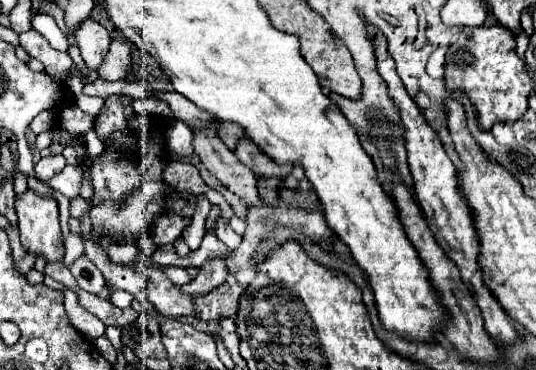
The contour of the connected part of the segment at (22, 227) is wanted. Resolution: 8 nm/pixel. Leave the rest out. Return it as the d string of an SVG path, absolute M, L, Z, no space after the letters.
M28 188L24 194L16 194L16 214L20 240L28 252L34 252L36 256L42 254L48 262L58 262L64 258L64 244L58 222L58 204L52 196L42 196Z

